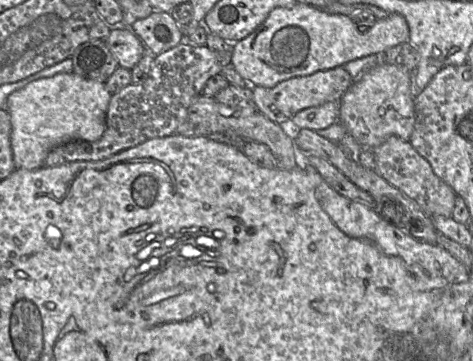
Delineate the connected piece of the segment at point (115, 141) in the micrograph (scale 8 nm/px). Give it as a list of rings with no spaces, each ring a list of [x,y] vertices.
[[[186,40],[160,53],[154,57],[150,75],[143,83],[131,83],[112,94],[106,129],[99,140],[71,141],[57,146],[48,153],[44,167],[56,167],[75,161],[98,161],[149,139],[177,134],[187,119],[189,107],[202,93],[208,79],[220,74],[224,67],[231,64],[231,59],[232,51],[216,51],[206,45],[192,45]]]

